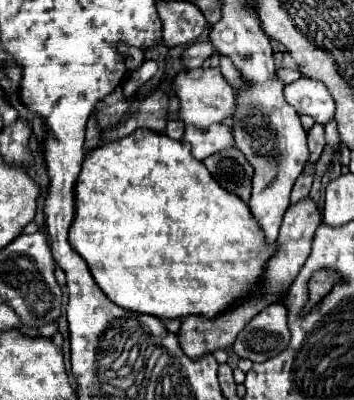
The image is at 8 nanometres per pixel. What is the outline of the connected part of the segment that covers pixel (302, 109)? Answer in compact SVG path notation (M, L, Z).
M299 78L285 86L285 100L297 110L297 114L311 116L317 124L325 124L335 116L335 100L323 82L311 78Z

